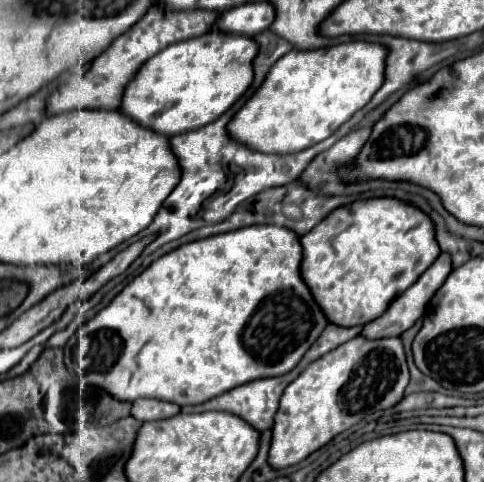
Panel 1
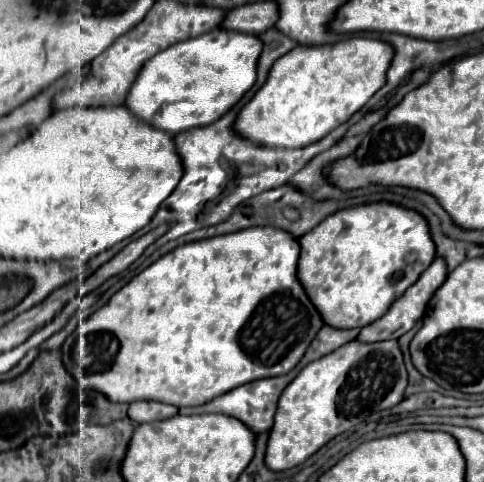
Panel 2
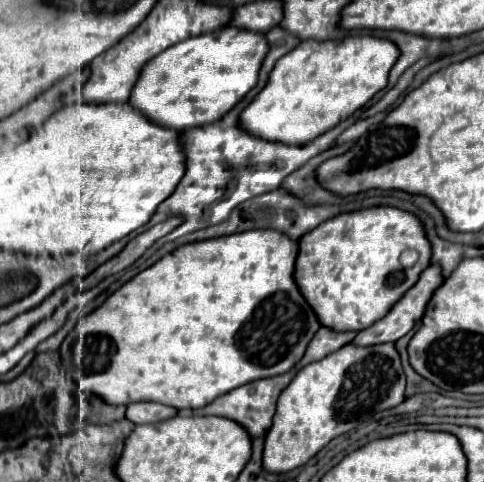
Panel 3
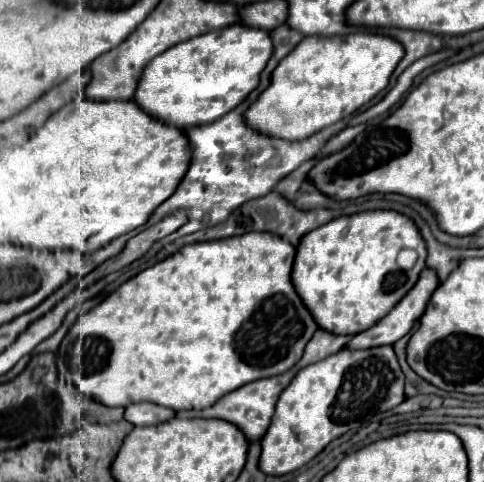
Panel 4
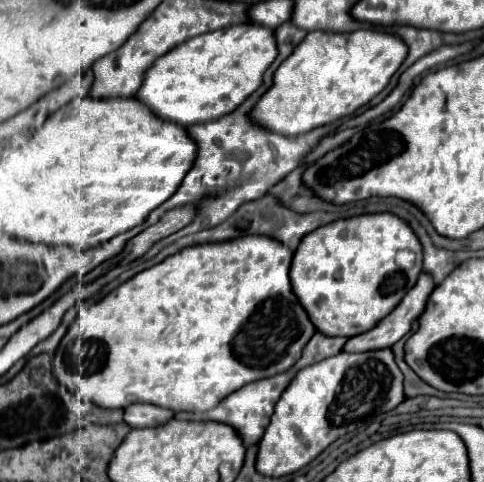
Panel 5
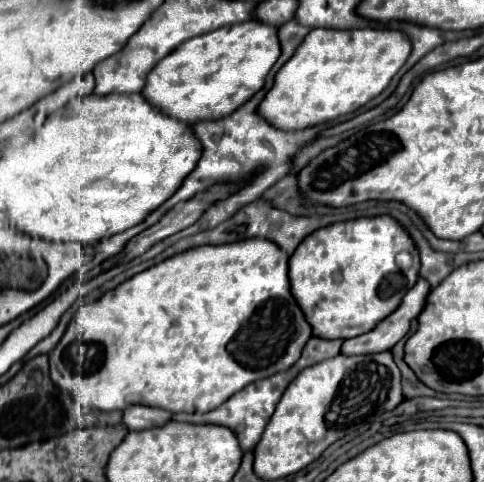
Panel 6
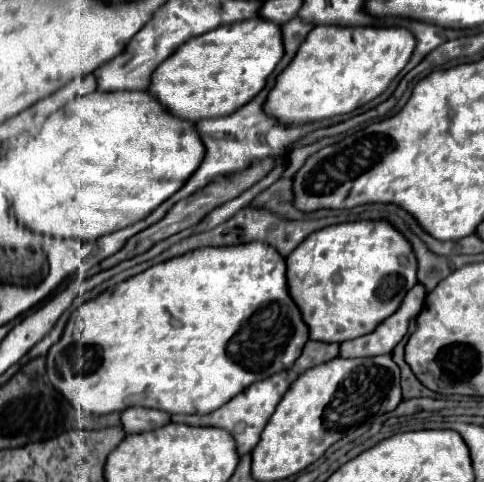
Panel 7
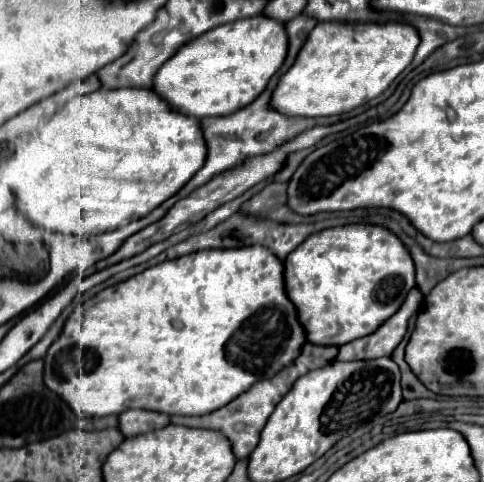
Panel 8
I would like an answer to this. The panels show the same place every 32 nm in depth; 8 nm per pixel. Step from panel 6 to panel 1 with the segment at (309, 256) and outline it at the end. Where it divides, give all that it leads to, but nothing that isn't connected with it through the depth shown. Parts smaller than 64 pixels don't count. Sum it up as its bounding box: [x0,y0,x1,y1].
[300,196,440,326]

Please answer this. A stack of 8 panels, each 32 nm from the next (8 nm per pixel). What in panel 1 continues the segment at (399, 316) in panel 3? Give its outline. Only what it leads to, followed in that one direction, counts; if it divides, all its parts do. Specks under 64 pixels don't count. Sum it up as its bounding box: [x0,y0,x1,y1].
[362,254,452,338]

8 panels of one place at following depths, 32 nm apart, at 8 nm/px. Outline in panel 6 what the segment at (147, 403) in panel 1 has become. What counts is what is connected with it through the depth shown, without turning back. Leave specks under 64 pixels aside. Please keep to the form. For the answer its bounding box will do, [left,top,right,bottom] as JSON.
[124,406,172,430]

